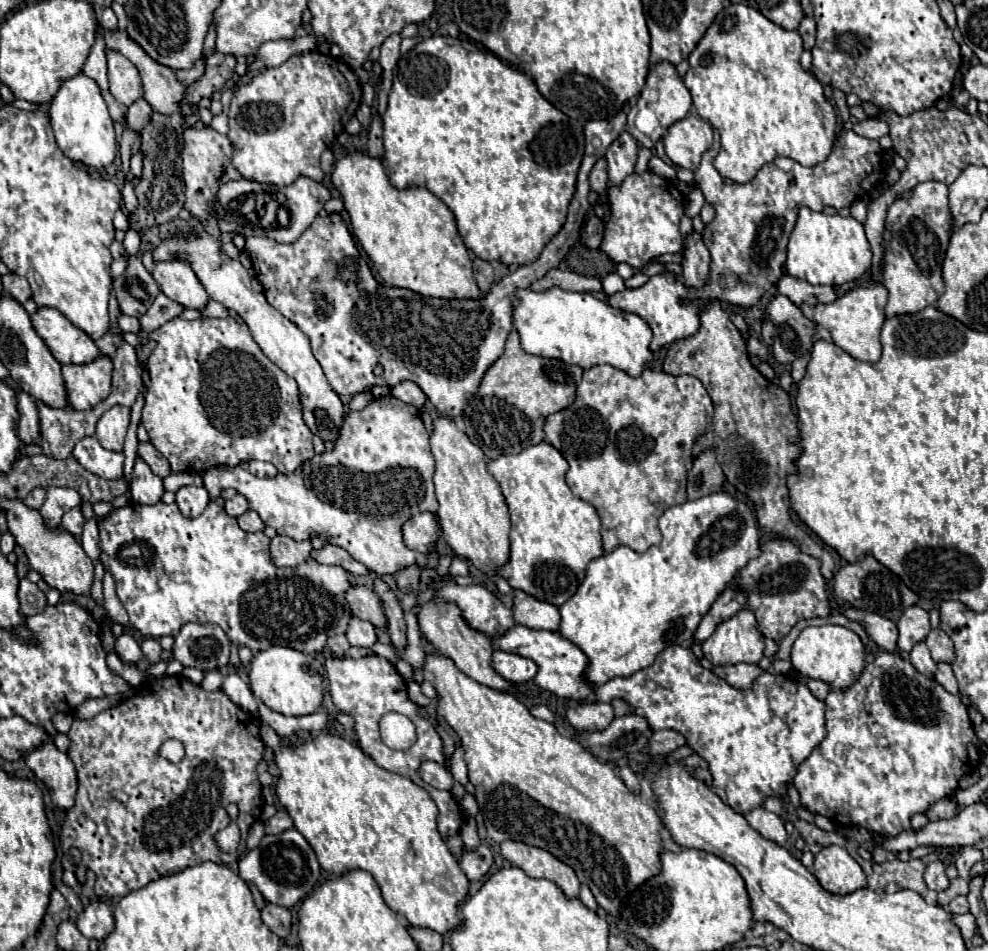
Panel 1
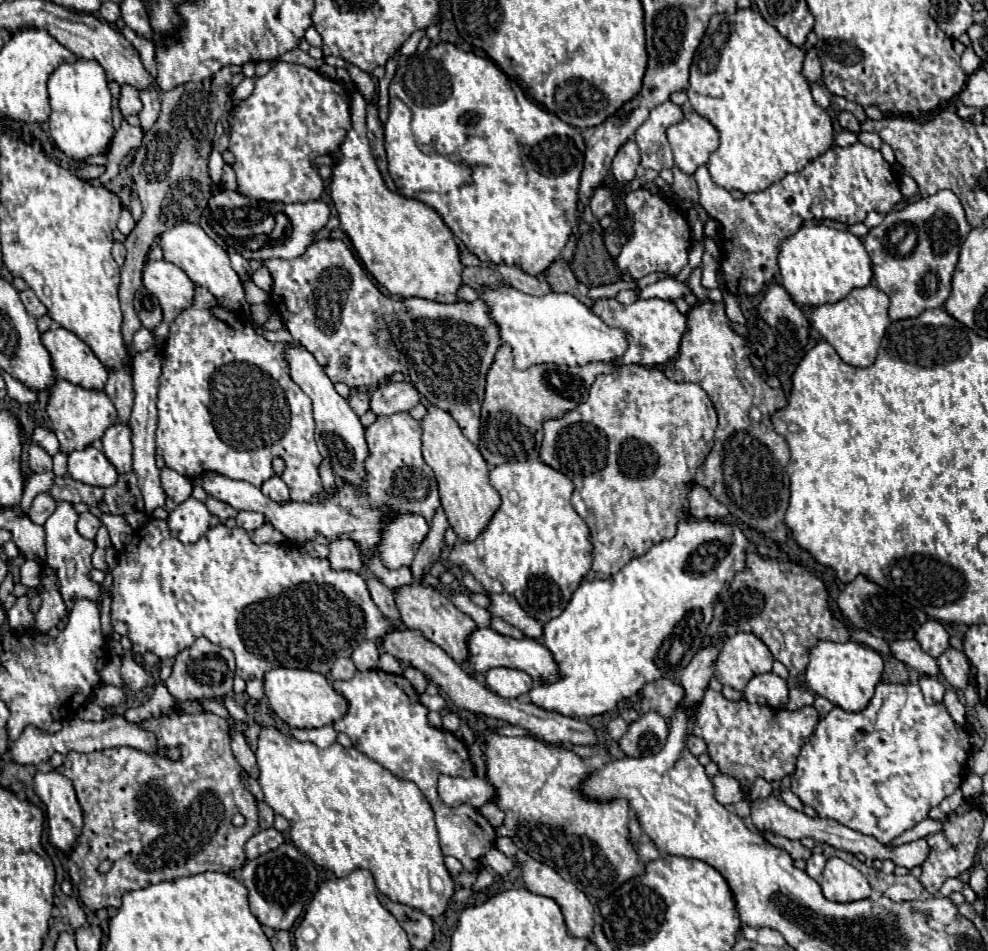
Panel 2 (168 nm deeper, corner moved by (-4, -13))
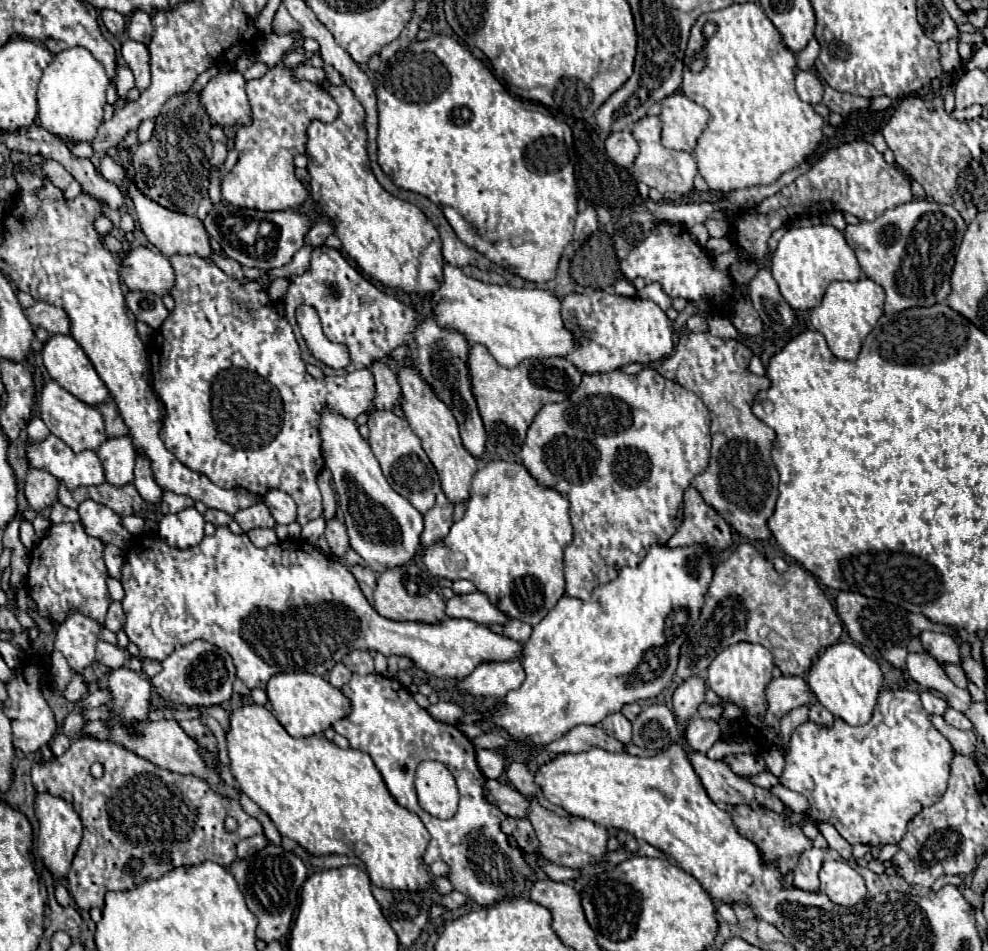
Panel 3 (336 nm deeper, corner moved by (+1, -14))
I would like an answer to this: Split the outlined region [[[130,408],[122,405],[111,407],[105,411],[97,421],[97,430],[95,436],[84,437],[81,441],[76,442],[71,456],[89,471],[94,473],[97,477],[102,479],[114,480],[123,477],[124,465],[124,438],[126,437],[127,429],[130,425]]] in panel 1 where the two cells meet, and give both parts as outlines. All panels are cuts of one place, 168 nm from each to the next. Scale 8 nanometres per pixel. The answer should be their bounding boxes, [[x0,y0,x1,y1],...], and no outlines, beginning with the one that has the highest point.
[[95,405,130,452],[71,436,124,480]]

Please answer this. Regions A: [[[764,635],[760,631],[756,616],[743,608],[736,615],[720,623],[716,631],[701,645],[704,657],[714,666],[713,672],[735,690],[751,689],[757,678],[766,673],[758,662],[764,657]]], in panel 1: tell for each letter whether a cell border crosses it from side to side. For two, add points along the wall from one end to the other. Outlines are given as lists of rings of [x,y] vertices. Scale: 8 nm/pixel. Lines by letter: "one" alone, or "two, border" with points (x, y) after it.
A: two, border (757, 663), (737, 662), (735, 664), (714, 666)

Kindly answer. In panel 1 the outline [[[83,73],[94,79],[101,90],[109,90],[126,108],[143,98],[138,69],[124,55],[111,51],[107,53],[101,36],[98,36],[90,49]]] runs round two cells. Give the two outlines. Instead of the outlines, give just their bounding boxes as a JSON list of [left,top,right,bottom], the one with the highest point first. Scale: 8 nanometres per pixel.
[[83,36,109,90],[107,51,143,108]]

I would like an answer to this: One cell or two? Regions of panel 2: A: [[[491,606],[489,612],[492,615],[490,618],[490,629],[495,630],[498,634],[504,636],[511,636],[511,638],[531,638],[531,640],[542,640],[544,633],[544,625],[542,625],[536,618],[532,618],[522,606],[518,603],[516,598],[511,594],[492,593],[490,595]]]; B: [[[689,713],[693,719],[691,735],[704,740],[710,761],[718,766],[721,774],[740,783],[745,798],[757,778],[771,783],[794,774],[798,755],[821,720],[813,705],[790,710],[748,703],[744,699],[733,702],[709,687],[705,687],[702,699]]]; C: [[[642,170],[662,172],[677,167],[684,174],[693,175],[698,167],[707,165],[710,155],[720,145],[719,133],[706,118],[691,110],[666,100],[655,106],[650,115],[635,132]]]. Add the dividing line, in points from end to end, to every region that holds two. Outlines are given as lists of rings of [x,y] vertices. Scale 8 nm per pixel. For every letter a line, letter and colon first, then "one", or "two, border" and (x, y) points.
A: two, border (492, 615), (501, 617), (515, 626), (524, 636)
B: one
C: two, border (685, 107), (683, 120), (672, 125), (666, 131), (667, 141), (675, 166)

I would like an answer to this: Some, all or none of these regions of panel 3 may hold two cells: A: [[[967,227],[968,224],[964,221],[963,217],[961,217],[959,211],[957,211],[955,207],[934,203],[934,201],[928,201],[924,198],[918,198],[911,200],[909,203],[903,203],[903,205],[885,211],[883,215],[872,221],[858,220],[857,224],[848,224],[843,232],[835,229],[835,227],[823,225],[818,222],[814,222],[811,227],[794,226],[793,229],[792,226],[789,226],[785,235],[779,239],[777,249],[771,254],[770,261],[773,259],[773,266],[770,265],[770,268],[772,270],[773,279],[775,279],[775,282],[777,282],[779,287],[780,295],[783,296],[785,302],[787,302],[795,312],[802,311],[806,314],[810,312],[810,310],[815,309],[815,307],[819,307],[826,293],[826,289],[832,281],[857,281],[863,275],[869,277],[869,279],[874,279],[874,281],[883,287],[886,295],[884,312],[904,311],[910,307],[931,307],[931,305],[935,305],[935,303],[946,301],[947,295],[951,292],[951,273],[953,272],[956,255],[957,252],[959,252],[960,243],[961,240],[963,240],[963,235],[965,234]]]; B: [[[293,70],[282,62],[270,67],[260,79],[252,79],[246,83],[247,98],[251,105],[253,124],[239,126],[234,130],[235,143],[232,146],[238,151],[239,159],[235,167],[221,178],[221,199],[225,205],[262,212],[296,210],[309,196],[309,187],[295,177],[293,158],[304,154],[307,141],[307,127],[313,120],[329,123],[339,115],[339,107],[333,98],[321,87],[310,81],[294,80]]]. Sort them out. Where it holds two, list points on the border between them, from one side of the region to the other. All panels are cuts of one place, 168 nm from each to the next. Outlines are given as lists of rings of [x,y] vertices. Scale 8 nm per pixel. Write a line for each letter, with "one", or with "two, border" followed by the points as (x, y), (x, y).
A: two, border (843, 232), (844, 240), (854, 254), (860, 271), (863, 274)
B: one

